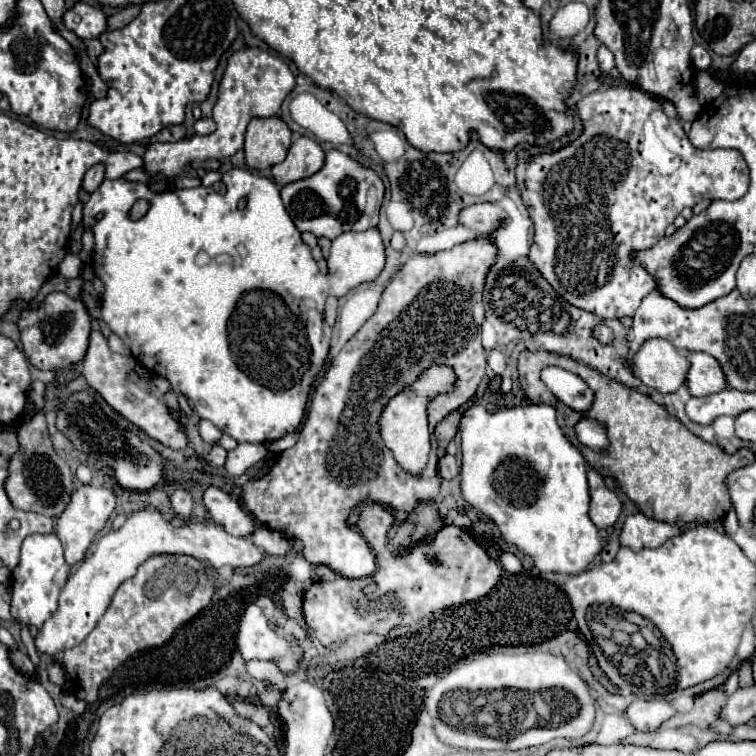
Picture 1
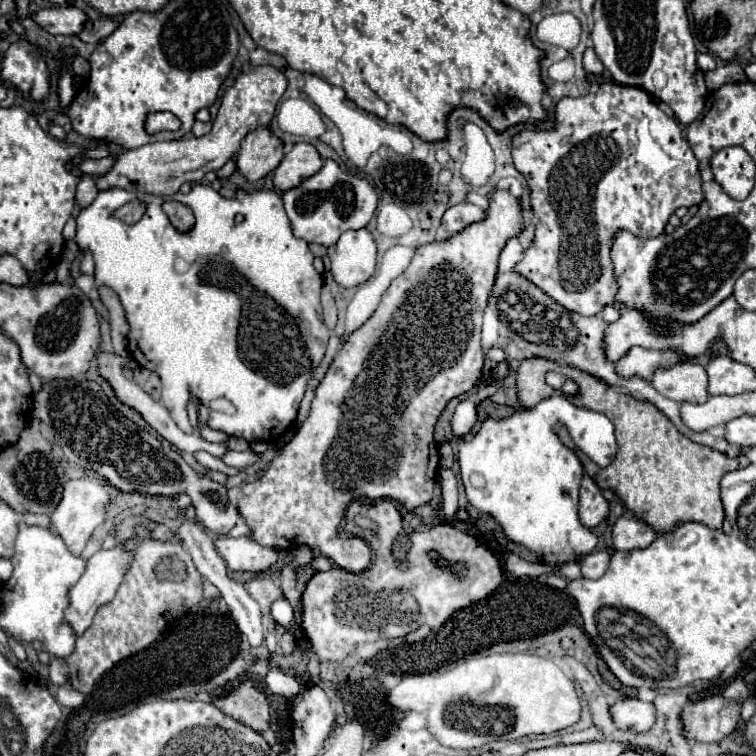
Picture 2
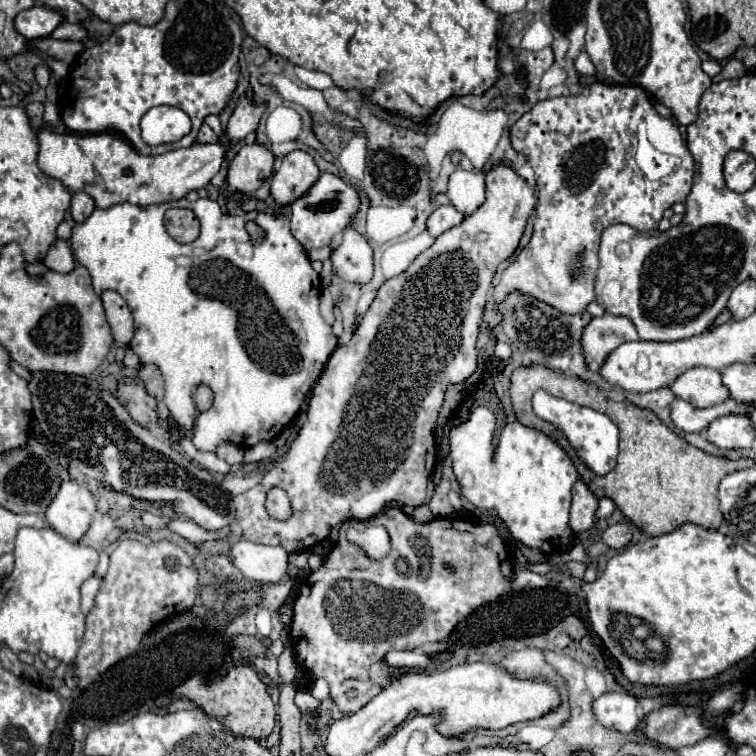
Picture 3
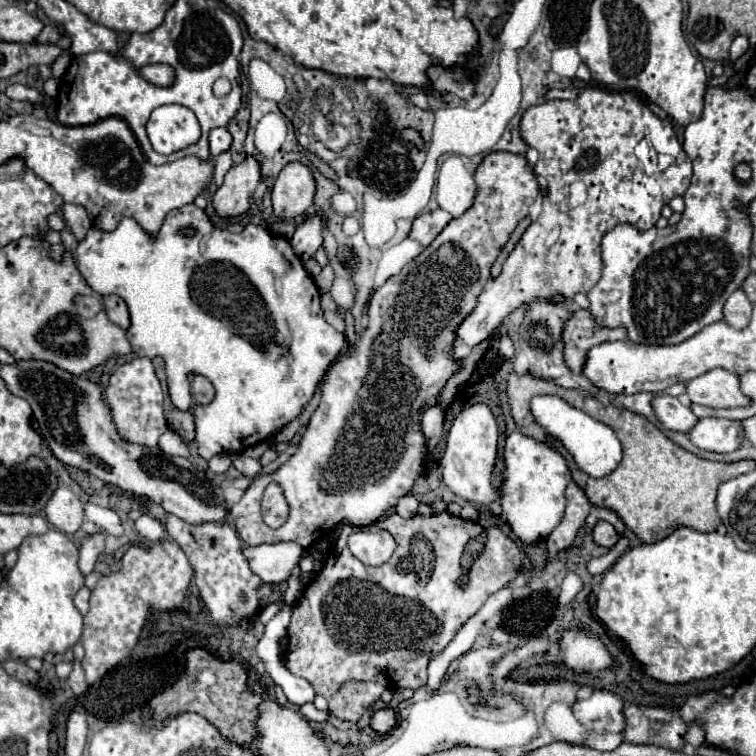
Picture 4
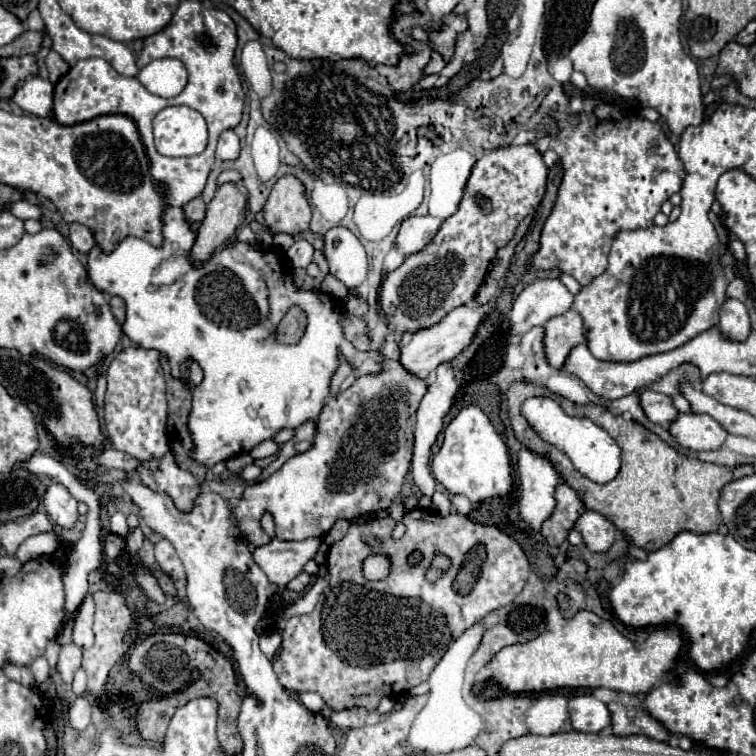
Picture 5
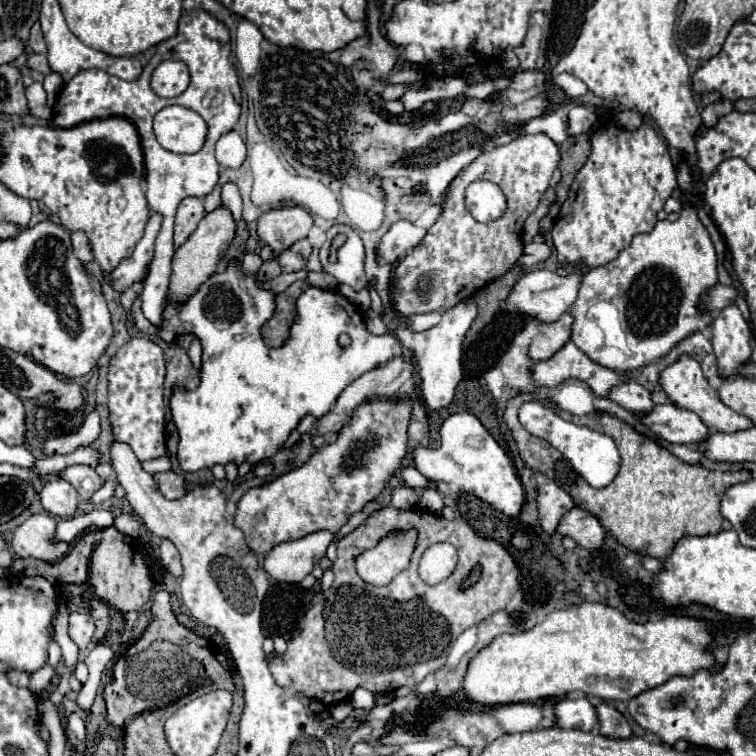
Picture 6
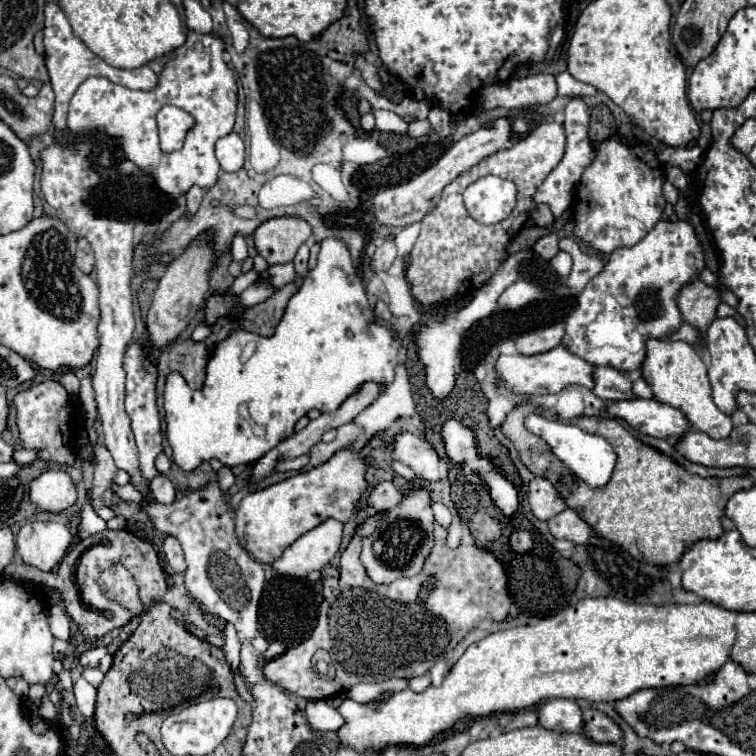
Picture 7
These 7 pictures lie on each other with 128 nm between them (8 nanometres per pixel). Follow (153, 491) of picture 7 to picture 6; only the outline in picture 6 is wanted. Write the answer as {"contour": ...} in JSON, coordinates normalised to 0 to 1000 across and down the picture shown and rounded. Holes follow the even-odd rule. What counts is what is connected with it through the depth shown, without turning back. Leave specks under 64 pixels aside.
{"contour":[[[228,622],[225,624],[209,624],[209,627],[204,627],[204,635],[206,635],[206,640],[209,640],[209,648],[217,653],[217,659],[222,659],[222,661],[233,661],[233,659],[238,659],[238,656],[243,656],[246,653],[246,648],[243,648],[243,635],[235,630],[235,627],[230,627]]]}

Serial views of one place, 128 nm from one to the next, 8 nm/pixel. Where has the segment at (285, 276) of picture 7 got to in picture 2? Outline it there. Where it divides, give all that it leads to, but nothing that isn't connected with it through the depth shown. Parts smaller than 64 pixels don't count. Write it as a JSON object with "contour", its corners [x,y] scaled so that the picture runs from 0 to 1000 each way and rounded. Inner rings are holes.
{"contour":[[[431,212],[421,230],[402,238],[397,246],[373,257],[378,283],[392,315],[405,320],[418,320],[426,325],[439,325],[458,304],[481,302],[500,270],[500,259],[484,238],[455,228],[442,212]]]}

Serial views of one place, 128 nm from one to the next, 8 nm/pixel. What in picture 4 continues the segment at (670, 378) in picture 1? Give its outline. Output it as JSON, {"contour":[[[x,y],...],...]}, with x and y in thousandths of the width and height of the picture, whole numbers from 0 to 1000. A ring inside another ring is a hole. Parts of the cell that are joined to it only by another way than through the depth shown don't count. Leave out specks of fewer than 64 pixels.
{"contour":[[[944,487],[907,508],[907,521],[915,532],[939,540],[992,537],[995,529],[981,521],[979,500],[958,487]]]}

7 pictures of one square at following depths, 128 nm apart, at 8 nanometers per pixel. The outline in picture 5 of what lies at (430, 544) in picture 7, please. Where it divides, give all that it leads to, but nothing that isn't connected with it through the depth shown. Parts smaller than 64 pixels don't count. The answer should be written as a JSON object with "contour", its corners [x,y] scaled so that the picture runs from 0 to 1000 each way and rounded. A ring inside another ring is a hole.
{"contour":[[[492,733],[481,741],[479,746],[479,757],[484,767],[508,767],[516,759],[516,738],[508,733]]]}

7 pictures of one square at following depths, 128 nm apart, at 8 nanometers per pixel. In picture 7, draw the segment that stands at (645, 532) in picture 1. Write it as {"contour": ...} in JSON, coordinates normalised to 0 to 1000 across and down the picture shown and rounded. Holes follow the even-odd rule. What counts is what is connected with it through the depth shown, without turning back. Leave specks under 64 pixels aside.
{"contour":[[[749,672],[733,685],[728,685],[725,698],[733,712],[749,712],[759,720],[772,720],[783,706],[780,696],[757,672]]]}

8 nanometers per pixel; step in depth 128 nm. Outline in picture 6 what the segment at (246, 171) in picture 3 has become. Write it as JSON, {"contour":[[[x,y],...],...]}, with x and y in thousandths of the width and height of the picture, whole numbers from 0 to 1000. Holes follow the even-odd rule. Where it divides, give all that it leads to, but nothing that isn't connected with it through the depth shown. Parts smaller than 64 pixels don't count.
{"contour":[[[296,272],[267,288],[262,302],[251,310],[251,315],[230,333],[228,365],[225,365],[225,376],[222,376],[222,386],[220,386],[220,399],[238,405],[262,386],[262,381],[286,360],[286,349],[299,336],[299,331],[310,315],[310,307],[312,307],[312,294],[310,294],[304,278],[299,278]]]}

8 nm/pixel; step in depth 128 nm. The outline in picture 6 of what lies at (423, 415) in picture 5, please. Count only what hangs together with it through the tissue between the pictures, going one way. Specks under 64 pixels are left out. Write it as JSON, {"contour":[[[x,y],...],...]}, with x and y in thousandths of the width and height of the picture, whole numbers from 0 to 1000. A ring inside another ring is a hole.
{"contour":[[[614,397],[614,399],[603,402],[601,407],[590,410],[585,415],[585,423],[561,439],[545,439],[537,431],[526,431],[519,439],[529,450],[529,455],[537,463],[542,463],[550,474],[550,481],[556,487],[556,500],[558,500],[558,519],[561,519],[566,542],[582,542],[598,532],[601,516],[603,516],[606,505],[611,503],[611,452],[614,452],[616,439],[624,431],[630,415],[632,415],[630,399]],[[561,646],[558,659],[556,659],[556,672],[566,675],[566,677],[574,677],[574,680],[582,680],[585,672],[587,672],[585,653],[579,648],[574,648],[574,646]]]}

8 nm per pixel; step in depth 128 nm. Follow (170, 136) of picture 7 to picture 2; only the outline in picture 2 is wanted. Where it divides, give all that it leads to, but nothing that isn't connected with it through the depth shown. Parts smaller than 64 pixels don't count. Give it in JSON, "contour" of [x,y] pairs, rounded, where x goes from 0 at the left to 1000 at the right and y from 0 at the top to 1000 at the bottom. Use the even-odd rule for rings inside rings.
{"contour":[[[198,148],[193,153],[190,169],[196,177],[206,177],[206,175],[230,175],[238,169],[238,159],[228,151],[228,148]]]}

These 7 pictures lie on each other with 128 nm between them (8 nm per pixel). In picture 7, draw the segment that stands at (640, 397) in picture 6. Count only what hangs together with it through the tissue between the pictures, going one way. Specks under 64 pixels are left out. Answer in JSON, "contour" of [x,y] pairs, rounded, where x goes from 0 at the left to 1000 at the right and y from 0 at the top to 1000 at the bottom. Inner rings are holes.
{"contour":[[[786,484],[783,487],[786,513],[783,519],[796,529],[833,529],[841,526],[836,521],[836,505],[810,484]]]}

